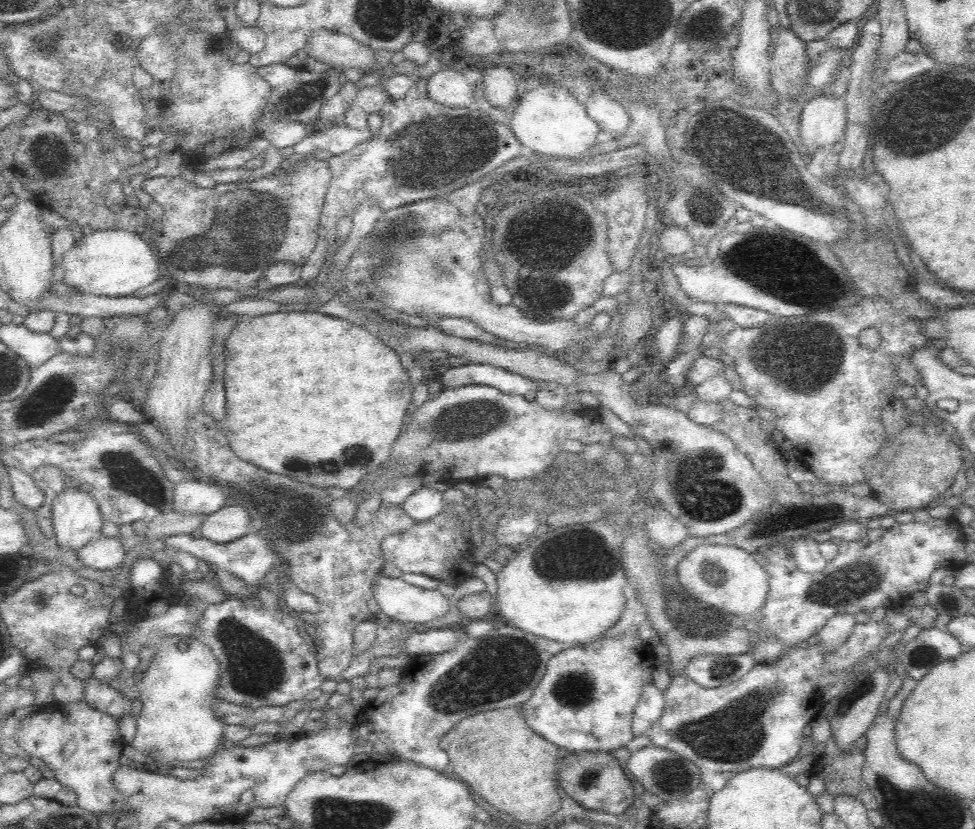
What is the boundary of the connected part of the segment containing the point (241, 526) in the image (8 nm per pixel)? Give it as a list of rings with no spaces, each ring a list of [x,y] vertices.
[[[225,504],[220,510],[207,514],[200,524],[202,537],[211,542],[226,543],[243,538],[251,534],[248,530],[252,520],[248,512],[240,506],[228,506]]]

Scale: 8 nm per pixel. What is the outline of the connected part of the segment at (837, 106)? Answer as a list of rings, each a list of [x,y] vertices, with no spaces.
[[[822,95],[805,104],[801,116],[801,143],[809,154],[818,147],[836,145],[845,135],[847,104],[844,96]]]

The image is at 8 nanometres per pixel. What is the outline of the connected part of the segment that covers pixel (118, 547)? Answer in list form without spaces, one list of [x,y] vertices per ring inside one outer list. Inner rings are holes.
[[[104,535],[95,537],[86,546],[82,546],[82,548],[73,552],[73,555],[77,557],[79,563],[83,564],[83,567],[100,571],[120,568],[125,554],[119,538],[109,538]]]

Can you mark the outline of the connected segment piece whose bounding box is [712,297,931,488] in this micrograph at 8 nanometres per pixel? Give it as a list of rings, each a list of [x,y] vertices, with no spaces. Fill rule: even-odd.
[[[864,297],[858,304],[854,304],[850,310],[844,312],[820,312],[820,314],[814,314],[814,316],[790,316],[789,320],[786,318],[780,318],[776,314],[770,316],[770,320],[765,322],[766,326],[758,326],[758,328],[736,328],[732,330],[730,334],[723,335],[719,340],[718,346],[712,351],[715,353],[722,352],[728,356],[732,356],[735,362],[735,369],[739,376],[739,387],[745,391],[748,396],[751,396],[756,406],[762,406],[762,408],[770,409],[774,414],[778,414],[777,421],[774,427],[780,429],[782,434],[786,436],[786,439],[790,440],[797,448],[797,458],[800,458],[801,463],[805,468],[814,472],[818,480],[824,483],[830,488],[841,488],[844,486],[852,485],[858,482],[864,482],[865,476],[863,473],[863,466],[872,460],[876,456],[876,452],[880,452],[880,448],[884,446],[884,442],[887,440],[885,426],[882,426],[880,422],[882,416],[882,409],[888,408],[890,402],[895,398],[893,392],[902,384],[902,379],[898,375],[898,362],[900,360],[908,360],[914,355],[916,350],[923,348],[925,345],[931,342],[931,339],[926,335],[924,329],[924,321],[916,320],[902,311],[898,306],[892,305],[888,299],[884,297]],[[864,328],[876,328],[880,335],[880,345],[875,350],[870,348],[862,348],[858,341],[858,335]]]

